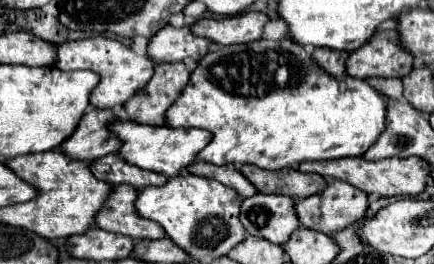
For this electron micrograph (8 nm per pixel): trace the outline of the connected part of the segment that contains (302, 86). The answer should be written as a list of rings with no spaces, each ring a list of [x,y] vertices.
[[[284,38],[284,40],[256,40],[256,42],[248,42],[248,44],[232,44],[232,46],[216,46],[214,50],[210,50],[204,60],[198,62],[198,68],[192,72],[188,86],[182,90],[182,94],[176,98],[176,102],[168,108],[166,120],[168,126],[172,128],[208,128],[212,132],[212,142],[206,150],[200,152],[200,158],[212,164],[256,164],[264,170],[280,170],[284,166],[296,168],[300,162],[306,160],[334,160],[334,158],[346,158],[346,156],[364,156],[366,150],[380,138],[380,134],[386,128],[386,98],[382,92],[378,92],[376,88],[370,86],[368,80],[362,78],[352,78],[346,76],[344,78],[344,90],[340,88],[340,78],[328,74],[326,70],[322,70],[316,60],[312,58],[310,52],[306,52],[304,46],[300,46],[298,42],[294,42],[292,38]]]

